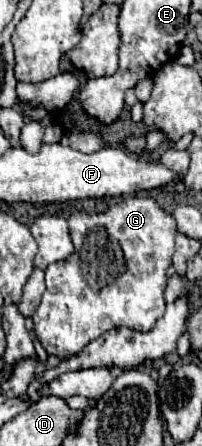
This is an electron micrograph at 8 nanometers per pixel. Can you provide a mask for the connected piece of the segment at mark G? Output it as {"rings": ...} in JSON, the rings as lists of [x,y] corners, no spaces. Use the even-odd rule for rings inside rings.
{"rings":[[[137,196],[113,204],[103,214],[75,212],[67,222],[75,252],[67,260],[55,262],[45,270],[47,290],[41,306],[33,314],[33,332],[37,334],[45,352],[61,360],[77,356],[89,342],[97,340],[111,328],[127,326],[137,332],[149,332],[155,326],[157,318],[165,314],[163,290],[167,284],[167,268],[171,266],[177,234],[175,218],[169,212],[165,212],[153,198]]]}

